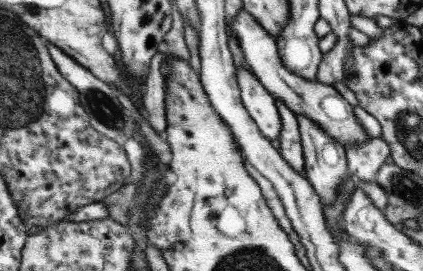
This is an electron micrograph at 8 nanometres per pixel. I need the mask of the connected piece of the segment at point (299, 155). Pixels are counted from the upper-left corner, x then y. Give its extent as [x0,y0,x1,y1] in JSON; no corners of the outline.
[275,98,304,174]

